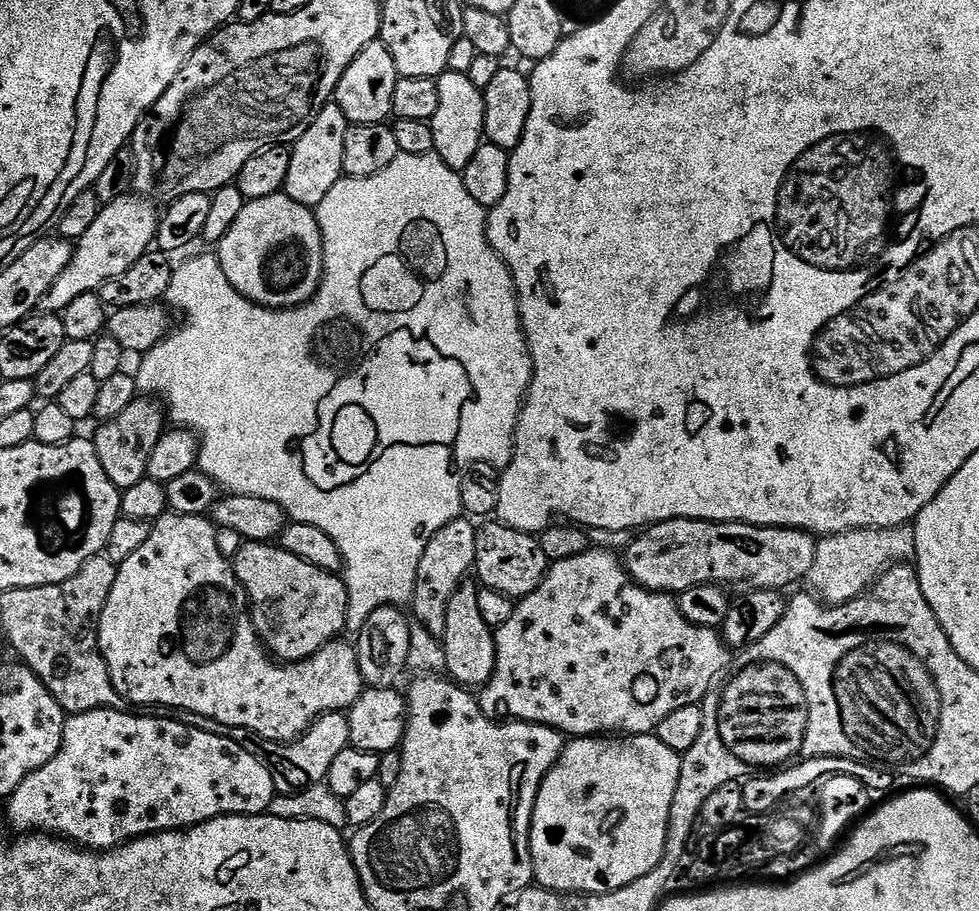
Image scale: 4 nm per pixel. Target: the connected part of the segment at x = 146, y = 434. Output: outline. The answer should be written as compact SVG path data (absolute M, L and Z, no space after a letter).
M137 398L130 406L126 406L126 410L122 410L122 414L118 414L118 418L103 421L99 427L94 435L94 443L102 470L106 470L106 478L110 478L110 482L114 482L114 486L121 490L145 480L154 446L158 446L160 437L166 431L163 407L155 399Z

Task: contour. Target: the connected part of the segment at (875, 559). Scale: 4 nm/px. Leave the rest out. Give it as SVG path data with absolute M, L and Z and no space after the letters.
M908 526L867 528L826 536L816 545L814 566L810 566L806 584L825 605L845 604L875 584L881 572L911 561L915 554L914 534Z

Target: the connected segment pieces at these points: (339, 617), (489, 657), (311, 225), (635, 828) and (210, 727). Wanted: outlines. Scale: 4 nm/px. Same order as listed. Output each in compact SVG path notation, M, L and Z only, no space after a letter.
M244 542L241 543L238 554L234 561L234 571L241 588L244 589L244 594L246 597L246 608L252 617L252 628L256 631L259 637L260 643L265 649L277 661L294 664L298 660L305 660L314 655L318 650L322 650L328 644L333 643L337 639L336 636L341 631L345 631L346 625L348 623L348 587L345 586L343 579L336 574L325 574L319 572L314 566L310 566L310 562L302 562L302 558L294 558L294 554L286 554L279 546L272 542Z
M468 582L461 584L460 589L452 595L450 602L446 606L446 626L444 627L444 635L442 637L442 647L446 654L447 675L455 683L469 690L479 690L490 682L490 678L494 674L496 638L494 630L490 626L486 626L486 621L482 619L482 614L478 611L477 589L475 587L471 588L470 585L471 583Z
M283 191L266 198L249 200L245 203L242 214L234 218L234 226L230 226L228 233L220 239L218 259L222 274L230 286L245 299L260 308L297 308L299 304L305 304L312 299L320 287L320 276L324 272L324 251L315 211L294 202L294 198L285 196Z
M612 734L599 736L581 736L572 738L565 743L558 762L540 784L536 795L536 805L532 811L532 836L529 838L532 847L532 874L535 883L551 892L566 892L569 894L599 894L622 890L622 886L630 886L630 882L638 882L642 874L650 874L658 862L662 862L662 854L668 837L668 818L670 806L674 802L674 790L678 790L680 777L681 753L670 750L655 734L624 734L617 738Z
M181 711L178 719L186 726L194 726L194 730L206 730L206 734L218 734L229 736L242 750L254 754L266 770L270 770L270 778L274 778L274 786L277 793L282 796L293 796L295 792L301 792L307 788L313 788L316 784L324 784L326 777L330 774L330 762L338 758L342 750L350 747L348 743L348 718L344 712L327 712L322 718L308 727L305 735L297 740L286 744L274 744L265 742L253 732L247 732L244 728L227 728L213 720L202 718L202 714Z

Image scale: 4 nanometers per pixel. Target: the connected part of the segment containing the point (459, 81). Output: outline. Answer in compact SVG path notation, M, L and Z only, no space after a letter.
M443 72L435 77L438 86L438 110L434 110L434 118L430 121L434 134L434 151L442 158L442 162L458 173L463 173L466 166L470 166L470 158L478 154L480 145L485 143L484 134L484 94L481 88L470 82L466 72Z

